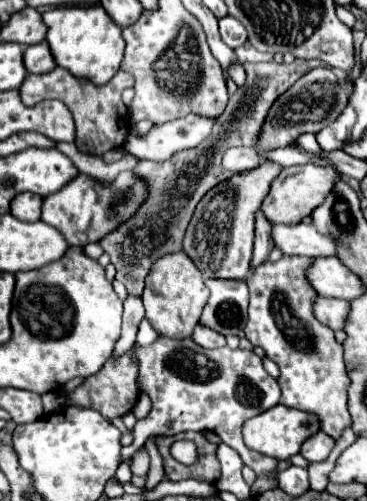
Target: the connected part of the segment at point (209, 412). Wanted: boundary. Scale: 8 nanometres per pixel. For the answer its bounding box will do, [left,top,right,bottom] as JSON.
[120,337,280,475]

